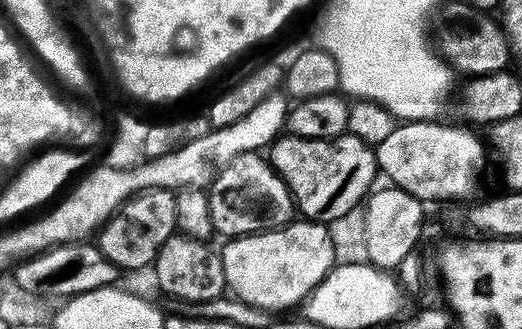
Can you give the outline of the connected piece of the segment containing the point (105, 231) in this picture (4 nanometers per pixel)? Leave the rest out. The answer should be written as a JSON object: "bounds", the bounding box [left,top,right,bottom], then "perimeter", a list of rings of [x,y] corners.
{"bounds":[98,188,177,270],"perimeter":[[[165,188],[136,192],[119,205],[114,216],[98,229],[98,251],[120,270],[143,268],[152,263],[159,247],[177,232],[177,200]]]}

